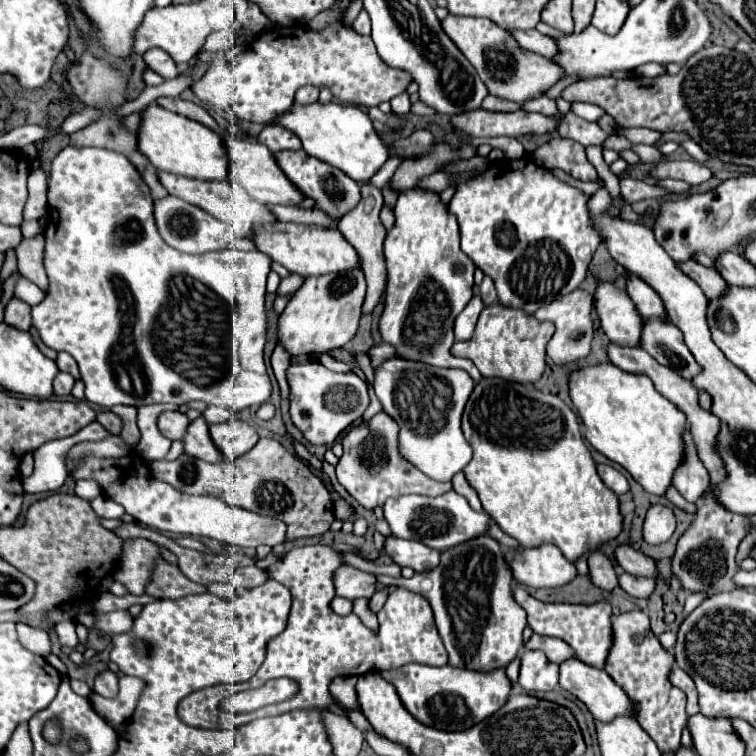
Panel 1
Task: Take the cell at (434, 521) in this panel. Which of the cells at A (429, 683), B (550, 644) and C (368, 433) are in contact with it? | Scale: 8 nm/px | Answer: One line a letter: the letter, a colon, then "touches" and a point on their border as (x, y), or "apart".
A: apart
B: apart
C: touches (416, 494)

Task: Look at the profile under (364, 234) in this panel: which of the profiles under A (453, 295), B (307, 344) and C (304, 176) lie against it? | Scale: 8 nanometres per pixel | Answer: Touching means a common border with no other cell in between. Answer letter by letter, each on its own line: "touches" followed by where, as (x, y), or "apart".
A: touches (385, 261)
B: touches (365, 288)
C: touches (355, 207)

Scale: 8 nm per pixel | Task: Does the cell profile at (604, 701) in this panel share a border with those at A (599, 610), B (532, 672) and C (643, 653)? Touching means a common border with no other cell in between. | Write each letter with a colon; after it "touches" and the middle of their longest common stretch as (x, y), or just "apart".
A: touches (588, 663)
B: touches (558, 677)
C: touches (622, 690)

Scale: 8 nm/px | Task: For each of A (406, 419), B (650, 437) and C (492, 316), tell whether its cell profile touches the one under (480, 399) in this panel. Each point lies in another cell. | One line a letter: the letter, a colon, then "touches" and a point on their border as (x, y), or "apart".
A: touches (462, 430)
B: touches (579, 420)
C: touches (507, 379)

